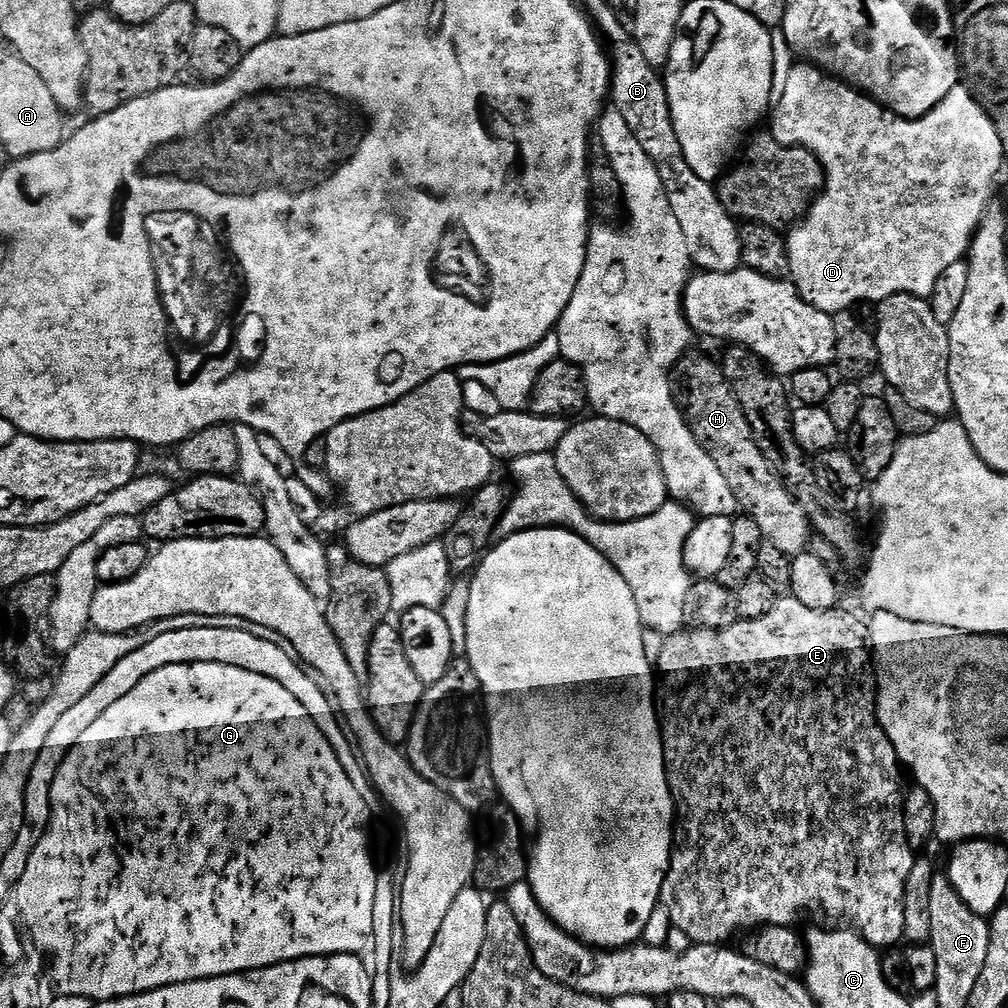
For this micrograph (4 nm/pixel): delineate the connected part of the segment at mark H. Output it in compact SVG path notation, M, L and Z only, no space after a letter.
M692 355L683 356L676 363L674 369L675 375L678 377L678 388L682 393L682 411L688 417L688 423L692 425L692 433L710 454L710 458L714 458L714 462L718 462L718 470L722 470L722 474L726 474L726 482L730 482L737 505L742 509L743 515L754 518L754 522L758 522L765 540L774 542L774 546L778 546L778 550L782 550L782 554L790 557L807 553L810 548L808 539L813 539L814 533L806 510L802 510L802 506L798 506L794 494L790 494L782 477L770 466L766 454L762 454L762 450L750 430L750 422L746 422L746 414L742 410L738 398L730 386L730 382L726 382L723 367L717 361L715 364L708 356Z

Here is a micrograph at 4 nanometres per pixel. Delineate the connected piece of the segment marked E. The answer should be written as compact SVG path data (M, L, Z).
M791 594L777 599L774 610L762 618L753 620L739 619L735 624L726 626L722 630L706 630L705 628L688 628L675 632L663 641L660 648L660 660L658 656L658 715L660 718L660 737L664 743L664 765L668 775L668 785L672 791L674 801L674 827L672 830L672 857L668 863L668 870L664 874L662 890L660 891L660 903L670 910L672 927L685 931L692 939L693 944L723 944L727 945L735 938L736 932L747 933L749 930L759 930L765 924L774 926L792 926L797 922L800 912L808 912L811 908L821 908L828 916L845 916L851 927L860 933L860 937L871 944L877 950L892 948L896 943L904 940L905 915L903 914L903 895L906 894L906 880L910 875L917 857L912 854L912 848L908 845L908 828L904 825L904 796L900 793L900 772L902 765L896 756L894 746L890 738L886 738L886 730L882 730L880 719L876 713L876 689L878 687L874 679L874 657L872 654L872 639L868 633L868 625L862 619L859 620L852 612L843 612L843 607L837 606L826 610L812 610L804 606Z

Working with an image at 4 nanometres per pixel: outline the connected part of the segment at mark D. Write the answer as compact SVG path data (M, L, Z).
M807 62L793 63L790 70L790 78L787 79L786 90L783 91L782 102L773 107L770 112L772 128L770 134L779 144L790 144L794 148L805 148L815 154L824 167L824 188L816 201L808 208L804 219L792 225L786 236L788 257L790 258L790 280L796 285L797 292L810 306L829 314L846 312L855 309L855 304L863 300L879 302L897 296L898 294L910 294L911 296L929 297L938 283L938 278L949 266L963 261L968 255L968 248L972 245L982 218L993 207L992 199L996 196L996 183L1000 180L1000 171L1004 168L1006 154L1002 150L1002 138L998 138L998 130L994 122L988 117L988 111L980 105L979 100L972 95L971 88L958 86L934 106L925 116L919 116L917 120L907 120L904 116L892 112L879 104L877 100L853 88L851 84L845 84L839 76L833 76L825 72L823 68Z

